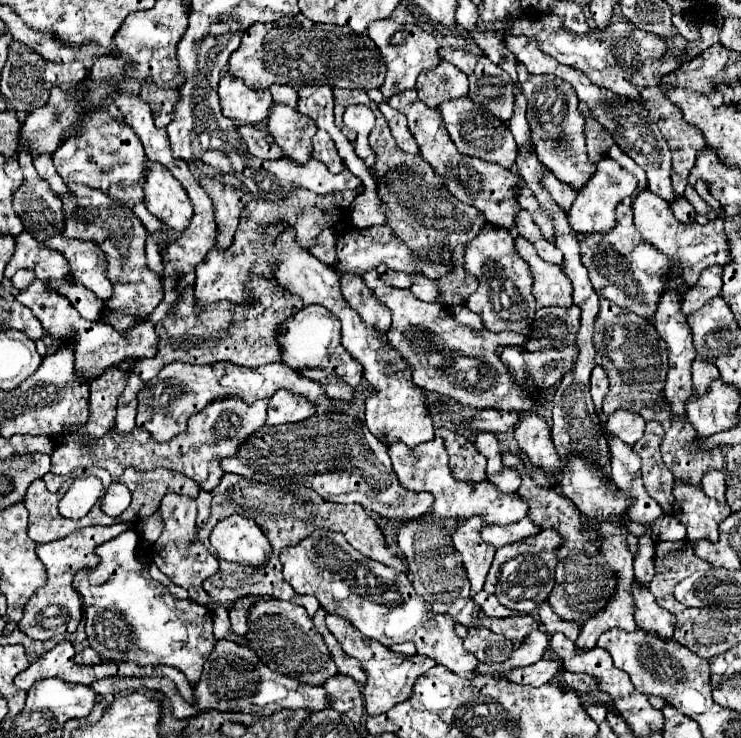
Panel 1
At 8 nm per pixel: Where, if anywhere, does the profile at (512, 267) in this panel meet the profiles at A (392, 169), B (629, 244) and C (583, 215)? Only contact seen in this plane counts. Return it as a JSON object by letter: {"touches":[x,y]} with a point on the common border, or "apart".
{"A":{"touches":[466,270]},"B":"apart","C":"apart"}

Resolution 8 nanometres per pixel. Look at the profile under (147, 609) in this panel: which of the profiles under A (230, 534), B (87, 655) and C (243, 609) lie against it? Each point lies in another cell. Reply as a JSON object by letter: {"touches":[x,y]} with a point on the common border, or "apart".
{"A":"apart","B":{"touches":[96,652]},"C":"apart"}

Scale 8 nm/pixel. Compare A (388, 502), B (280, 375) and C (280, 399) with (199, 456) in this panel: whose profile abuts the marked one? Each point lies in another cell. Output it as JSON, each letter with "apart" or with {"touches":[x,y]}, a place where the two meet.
{"A":{"touches":[237,449]},"B":{"touches":[196,413]},"C":{"touches":[266,410]}}

